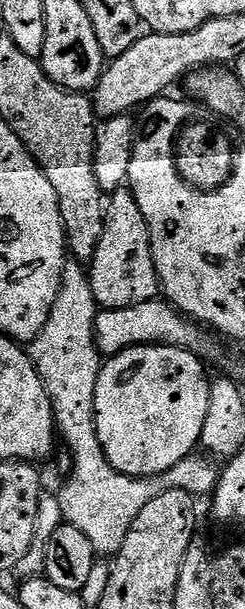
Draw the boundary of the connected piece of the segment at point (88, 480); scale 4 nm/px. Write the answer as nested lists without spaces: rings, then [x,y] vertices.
[[[67,264],[52,315],[48,315],[44,331],[40,331],[38,338],[29,342],[28,352],[54,404],[57,432],[61,440],[62,437],[66,440],[66,447],[70,451],[70,478],[66,486],[56,493],[64,522],[76,527],[76,531],[84,531],[95,554],[102,556],[103,553],[106,556],[103,558],[110,559],[120,551],[136,515],[140,515],[140,511],[144,511],[144,507],[148,507],[156,495],[183,489],[196,499],[209,498],[218,486],[220,469],[206,455],[188,456],[176,463],[176,467],[164,471],[161,477],[129,477],[112,467],[104,455],[104,447],[100,447],[100,435],[96,435],[96,379],[100,379],[104,364],[94,332],[99,312],[98,300],[92,295],[89,272],[81,264]]]

